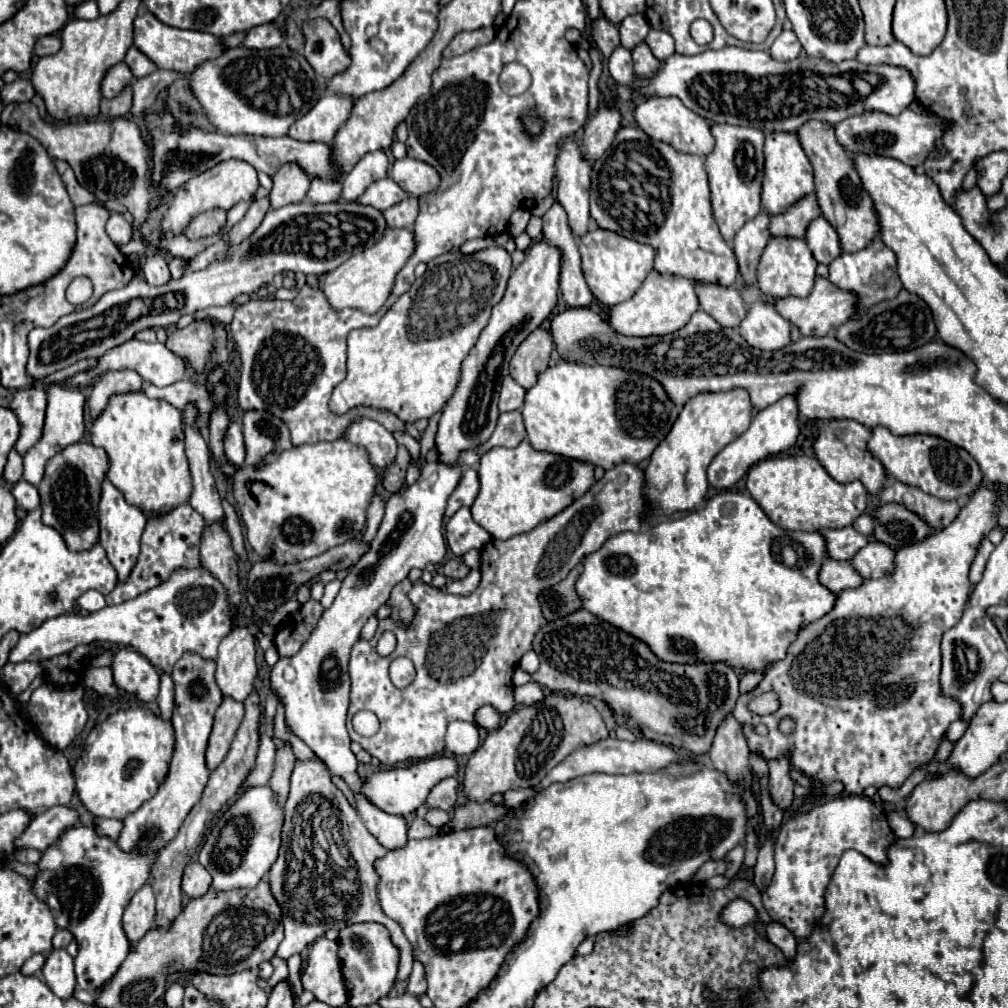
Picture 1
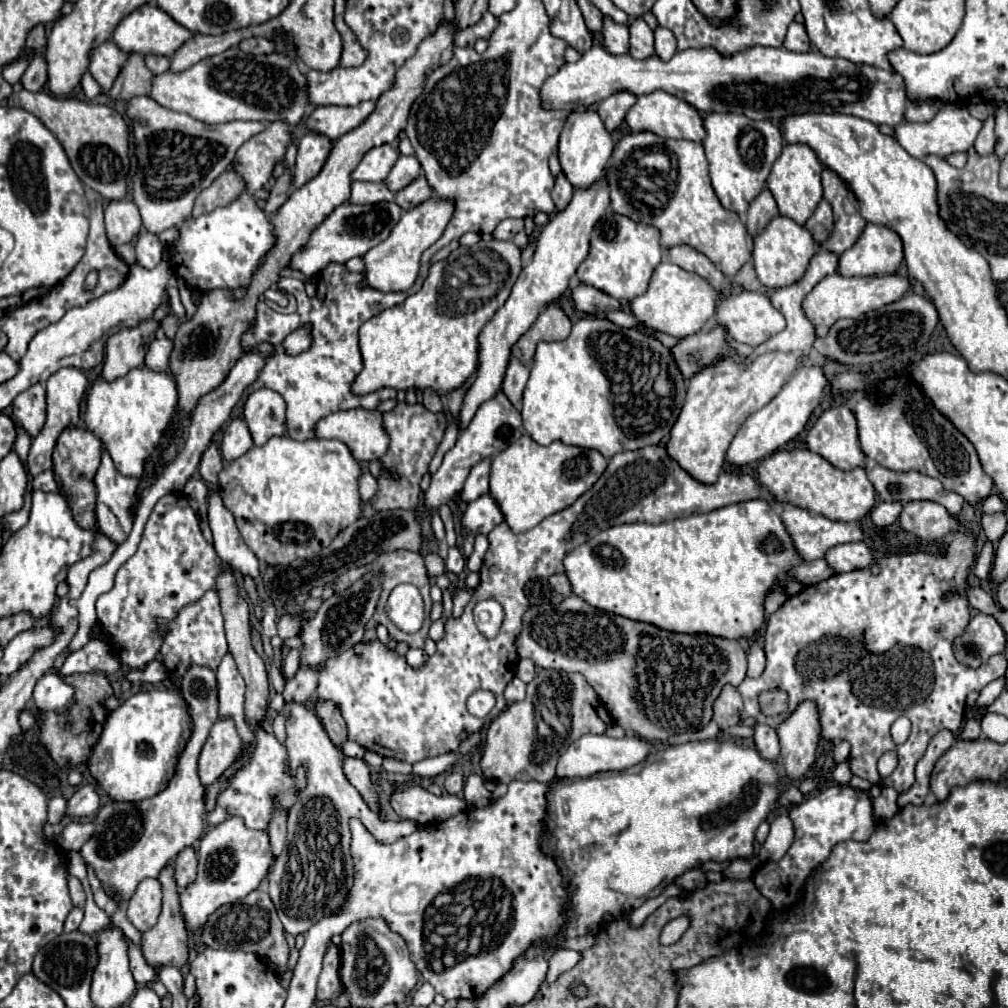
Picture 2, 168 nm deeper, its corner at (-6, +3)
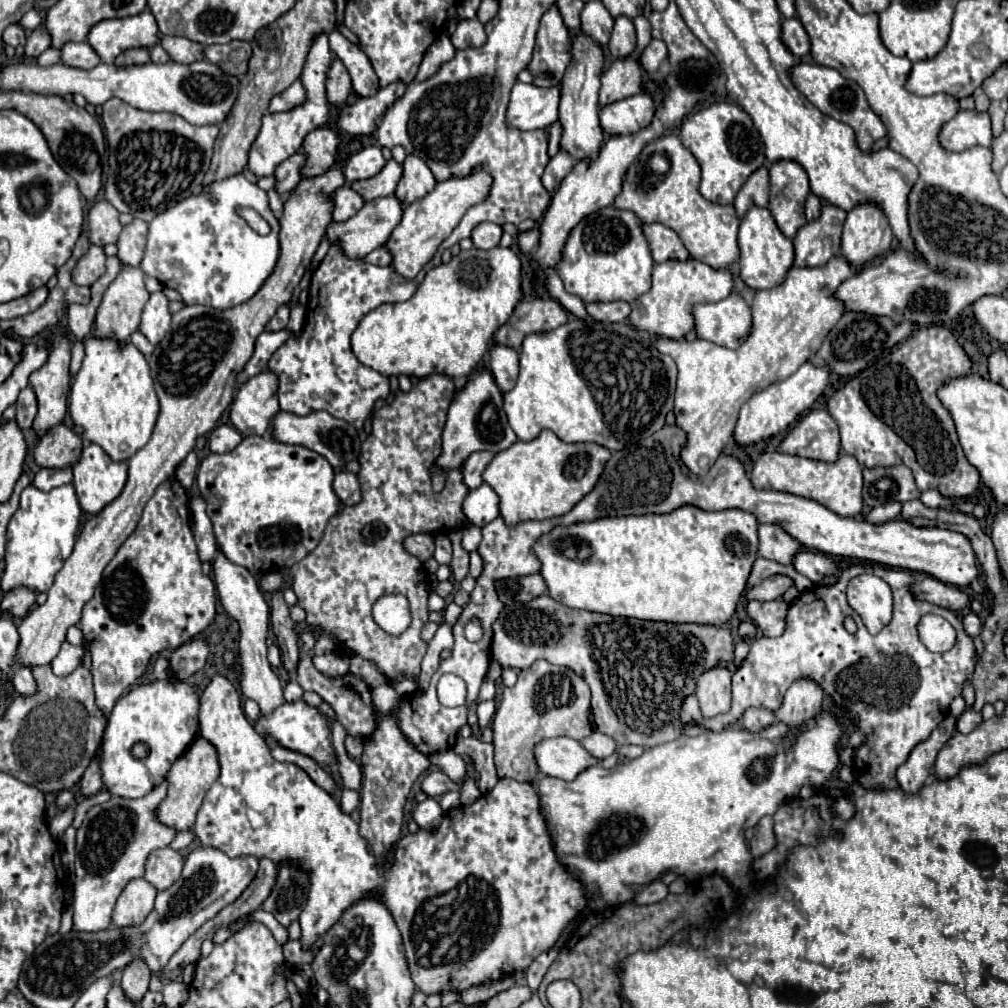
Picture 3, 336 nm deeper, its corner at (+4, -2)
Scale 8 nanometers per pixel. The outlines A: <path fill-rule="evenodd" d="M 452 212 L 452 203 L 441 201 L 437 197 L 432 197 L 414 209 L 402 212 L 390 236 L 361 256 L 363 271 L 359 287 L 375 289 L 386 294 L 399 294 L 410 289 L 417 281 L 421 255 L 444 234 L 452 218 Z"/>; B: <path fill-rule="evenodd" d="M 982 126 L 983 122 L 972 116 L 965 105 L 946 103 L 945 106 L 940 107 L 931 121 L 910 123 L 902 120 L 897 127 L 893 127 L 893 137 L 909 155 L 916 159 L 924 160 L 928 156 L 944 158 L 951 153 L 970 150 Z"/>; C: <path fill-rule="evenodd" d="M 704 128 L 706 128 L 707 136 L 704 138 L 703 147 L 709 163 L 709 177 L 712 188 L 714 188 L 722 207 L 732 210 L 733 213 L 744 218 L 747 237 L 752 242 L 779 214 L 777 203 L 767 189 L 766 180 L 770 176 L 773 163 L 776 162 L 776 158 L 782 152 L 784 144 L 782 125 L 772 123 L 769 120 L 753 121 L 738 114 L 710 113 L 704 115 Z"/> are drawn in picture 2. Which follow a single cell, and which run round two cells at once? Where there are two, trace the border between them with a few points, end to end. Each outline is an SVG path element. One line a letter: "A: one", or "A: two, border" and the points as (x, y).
A: one
B: one
C: two, border (766, 188), (749, 204), (745, 217)

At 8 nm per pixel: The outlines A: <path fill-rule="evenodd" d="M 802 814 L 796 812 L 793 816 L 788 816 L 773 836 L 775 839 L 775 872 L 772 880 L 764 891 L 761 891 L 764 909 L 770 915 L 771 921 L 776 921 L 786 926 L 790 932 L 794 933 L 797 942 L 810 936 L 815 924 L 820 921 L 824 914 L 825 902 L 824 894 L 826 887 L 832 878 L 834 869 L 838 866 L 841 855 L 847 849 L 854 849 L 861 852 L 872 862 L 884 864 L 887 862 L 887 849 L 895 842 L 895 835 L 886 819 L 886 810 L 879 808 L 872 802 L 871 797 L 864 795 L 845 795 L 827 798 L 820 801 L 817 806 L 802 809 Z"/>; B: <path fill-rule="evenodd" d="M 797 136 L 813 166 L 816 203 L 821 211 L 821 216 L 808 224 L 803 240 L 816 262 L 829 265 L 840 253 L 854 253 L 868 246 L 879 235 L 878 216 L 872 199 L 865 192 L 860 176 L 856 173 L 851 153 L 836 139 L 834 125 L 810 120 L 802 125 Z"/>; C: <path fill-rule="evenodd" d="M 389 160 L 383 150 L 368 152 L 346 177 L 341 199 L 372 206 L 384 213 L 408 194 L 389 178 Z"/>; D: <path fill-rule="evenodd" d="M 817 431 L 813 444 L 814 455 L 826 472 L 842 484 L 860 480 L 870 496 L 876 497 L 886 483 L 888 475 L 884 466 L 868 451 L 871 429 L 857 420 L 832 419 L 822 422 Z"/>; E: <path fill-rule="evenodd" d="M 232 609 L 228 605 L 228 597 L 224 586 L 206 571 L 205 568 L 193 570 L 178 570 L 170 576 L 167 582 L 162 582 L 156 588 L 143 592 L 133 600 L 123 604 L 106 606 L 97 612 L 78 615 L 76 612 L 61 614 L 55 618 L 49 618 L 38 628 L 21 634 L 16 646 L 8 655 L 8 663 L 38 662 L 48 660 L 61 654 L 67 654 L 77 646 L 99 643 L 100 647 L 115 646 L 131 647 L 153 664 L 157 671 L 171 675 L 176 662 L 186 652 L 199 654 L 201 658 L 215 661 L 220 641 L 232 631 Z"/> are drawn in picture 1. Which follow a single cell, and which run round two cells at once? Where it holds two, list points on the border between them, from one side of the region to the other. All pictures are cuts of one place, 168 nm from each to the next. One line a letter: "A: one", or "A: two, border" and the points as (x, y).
A: one
B: two, border (821, 214), (836, 232), (841, 252)
C: two, border (388, 177), (376, 179), (355, 201)
D: one
E: one

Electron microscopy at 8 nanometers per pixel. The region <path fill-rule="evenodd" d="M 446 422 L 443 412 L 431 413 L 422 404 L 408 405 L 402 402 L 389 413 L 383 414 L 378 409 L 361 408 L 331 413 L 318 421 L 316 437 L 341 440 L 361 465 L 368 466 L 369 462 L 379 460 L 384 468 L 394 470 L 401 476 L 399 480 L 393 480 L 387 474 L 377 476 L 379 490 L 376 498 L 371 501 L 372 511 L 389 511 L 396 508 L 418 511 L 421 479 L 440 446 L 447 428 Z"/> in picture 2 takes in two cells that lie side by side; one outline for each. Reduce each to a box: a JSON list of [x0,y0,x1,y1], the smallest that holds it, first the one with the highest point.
[[370,403,447,511],[316,409,390,466]]

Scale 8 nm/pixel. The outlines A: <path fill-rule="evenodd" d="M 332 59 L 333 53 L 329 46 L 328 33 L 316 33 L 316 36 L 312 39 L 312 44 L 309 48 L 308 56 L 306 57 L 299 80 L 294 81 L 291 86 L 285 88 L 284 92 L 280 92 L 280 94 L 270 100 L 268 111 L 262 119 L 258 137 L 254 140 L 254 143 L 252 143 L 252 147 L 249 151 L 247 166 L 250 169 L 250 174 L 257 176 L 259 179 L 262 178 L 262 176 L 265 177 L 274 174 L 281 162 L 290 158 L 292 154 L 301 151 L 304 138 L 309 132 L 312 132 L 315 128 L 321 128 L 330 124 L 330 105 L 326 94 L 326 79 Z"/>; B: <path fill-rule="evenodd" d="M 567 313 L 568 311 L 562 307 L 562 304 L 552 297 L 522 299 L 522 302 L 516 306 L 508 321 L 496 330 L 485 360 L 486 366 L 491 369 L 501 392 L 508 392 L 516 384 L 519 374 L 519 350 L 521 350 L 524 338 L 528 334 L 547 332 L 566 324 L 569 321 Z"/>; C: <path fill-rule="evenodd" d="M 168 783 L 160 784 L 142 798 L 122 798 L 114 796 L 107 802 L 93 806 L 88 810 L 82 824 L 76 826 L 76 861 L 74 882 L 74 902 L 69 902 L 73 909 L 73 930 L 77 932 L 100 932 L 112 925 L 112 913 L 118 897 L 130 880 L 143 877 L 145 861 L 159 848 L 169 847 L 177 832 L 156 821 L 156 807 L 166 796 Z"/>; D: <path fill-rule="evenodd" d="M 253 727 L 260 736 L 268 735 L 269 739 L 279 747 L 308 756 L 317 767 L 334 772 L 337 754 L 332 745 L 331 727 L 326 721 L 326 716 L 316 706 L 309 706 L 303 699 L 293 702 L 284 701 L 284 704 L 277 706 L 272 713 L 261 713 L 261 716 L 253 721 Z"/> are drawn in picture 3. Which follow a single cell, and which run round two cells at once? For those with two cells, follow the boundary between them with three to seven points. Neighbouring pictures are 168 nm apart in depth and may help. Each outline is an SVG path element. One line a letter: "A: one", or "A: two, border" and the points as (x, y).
A: two, border (299, 78), (299, 82), (304, 90), (303, 99), (289, 109), (267, 113)
B: two, border (492, 344), (502, 343), (518, 351)
C: one
D: one

